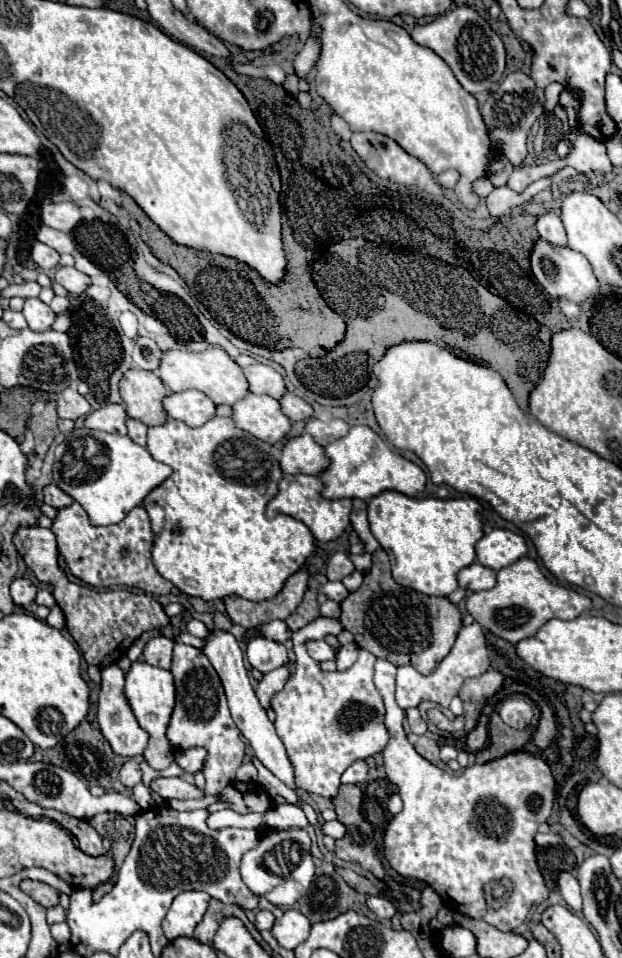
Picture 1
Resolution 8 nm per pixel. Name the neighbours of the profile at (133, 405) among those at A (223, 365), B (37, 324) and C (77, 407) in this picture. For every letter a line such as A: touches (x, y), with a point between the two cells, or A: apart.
A: touches (162, 381)
B: apart
C: apart

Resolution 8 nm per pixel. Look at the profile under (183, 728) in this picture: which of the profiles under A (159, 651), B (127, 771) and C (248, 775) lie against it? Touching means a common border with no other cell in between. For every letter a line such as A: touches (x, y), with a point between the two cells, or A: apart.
A: touches (171, 656)
B: apart
C: touches (236, 771)

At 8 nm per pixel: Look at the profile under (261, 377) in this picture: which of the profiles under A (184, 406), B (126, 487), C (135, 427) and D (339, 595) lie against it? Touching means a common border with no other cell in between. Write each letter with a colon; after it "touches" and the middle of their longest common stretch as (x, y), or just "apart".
A: apart
B: apart
C: apart
D: apart

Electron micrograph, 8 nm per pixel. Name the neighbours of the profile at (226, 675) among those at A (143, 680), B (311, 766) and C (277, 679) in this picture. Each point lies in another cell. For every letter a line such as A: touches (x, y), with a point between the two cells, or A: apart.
A: apart
B: touches (286, 753)
C: touches (258, 700)

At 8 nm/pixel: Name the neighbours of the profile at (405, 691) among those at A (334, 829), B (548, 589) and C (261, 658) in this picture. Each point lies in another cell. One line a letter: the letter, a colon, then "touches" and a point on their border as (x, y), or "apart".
A: apart
B: touches (479, 624)
C: apart

